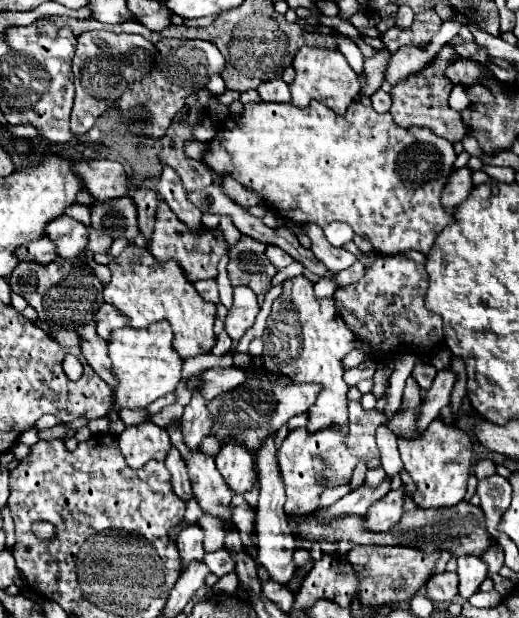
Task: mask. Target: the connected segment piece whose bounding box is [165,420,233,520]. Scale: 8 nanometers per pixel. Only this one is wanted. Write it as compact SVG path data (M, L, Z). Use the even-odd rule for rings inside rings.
M175 420L165 430L169 432L169 438L171 438L173 446L185 458L195 498L199 500L201 508L207 514L229 520L229 502L233 498L233 492L229 490L227 482L221 478L221 474L219 474L219 470L215 466L215 458L207 456L201 448L189 450L181 442L181 428L179 426L181 426L181 422Z

